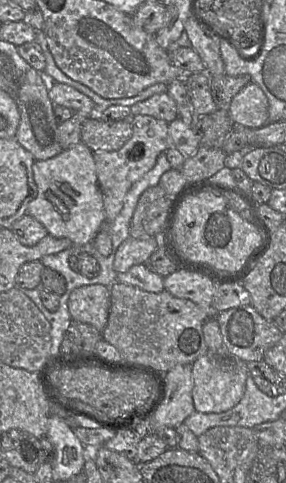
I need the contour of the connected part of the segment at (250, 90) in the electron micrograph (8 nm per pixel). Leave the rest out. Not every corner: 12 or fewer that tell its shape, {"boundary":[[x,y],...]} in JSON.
{"boundary":[[250,81],[232,98],[235,124],[260,128],[268,106],[262,89]]}

